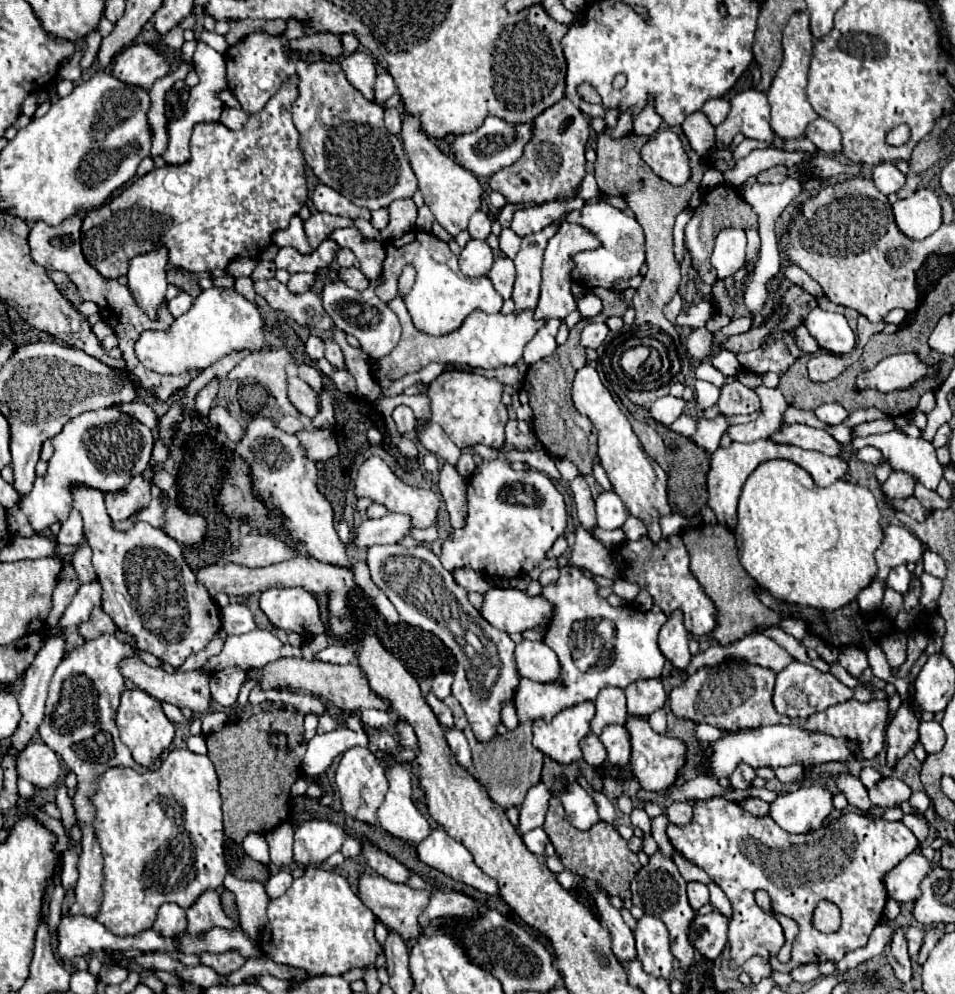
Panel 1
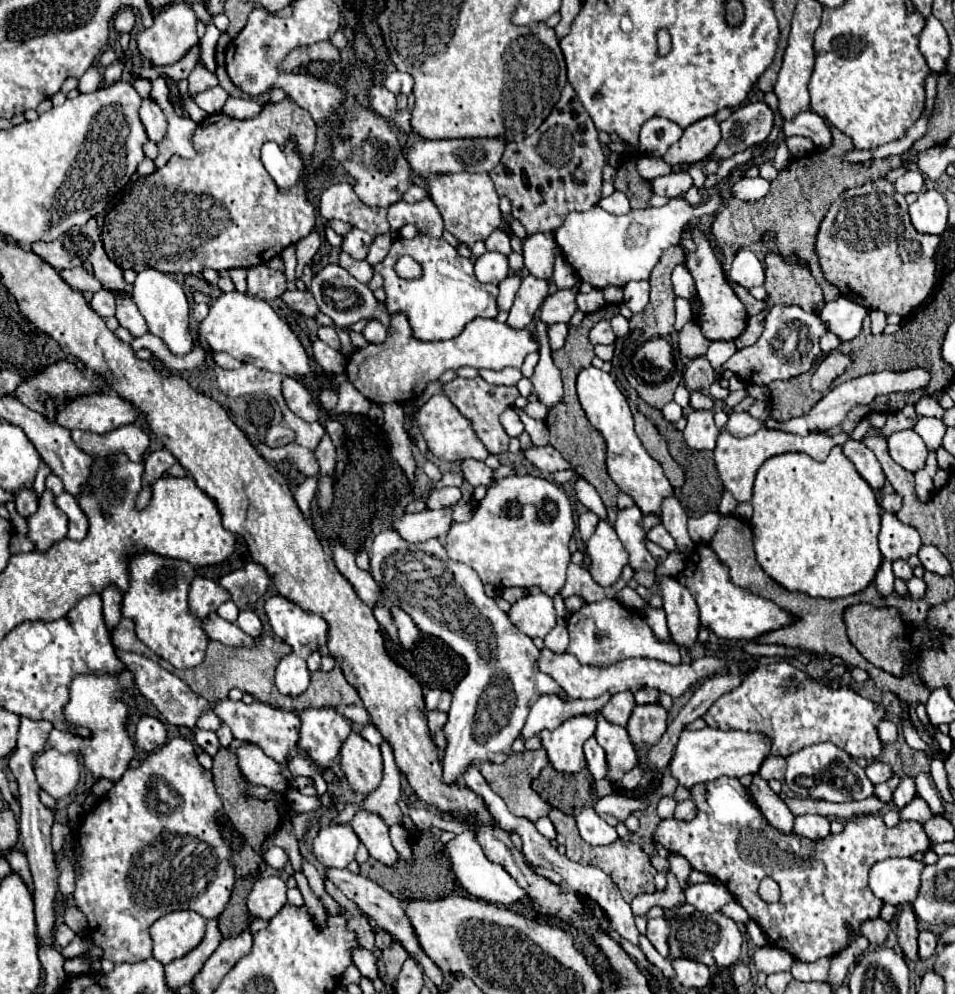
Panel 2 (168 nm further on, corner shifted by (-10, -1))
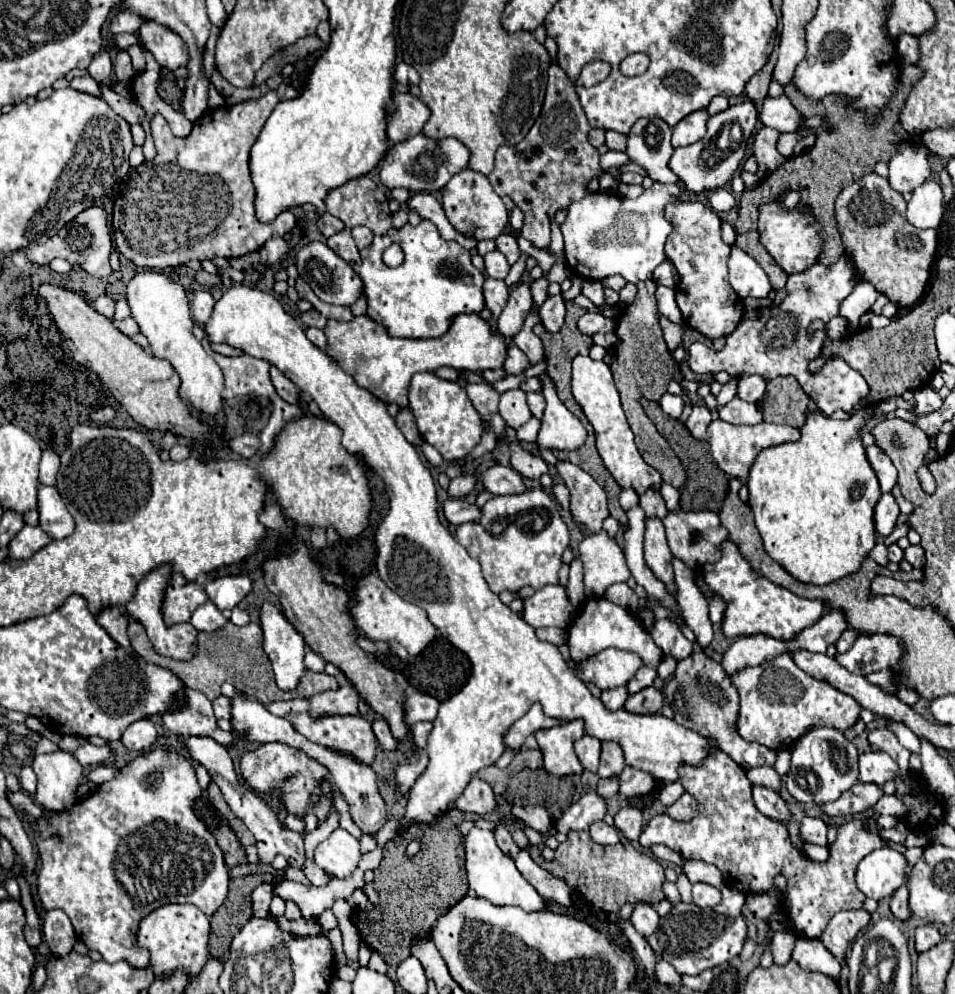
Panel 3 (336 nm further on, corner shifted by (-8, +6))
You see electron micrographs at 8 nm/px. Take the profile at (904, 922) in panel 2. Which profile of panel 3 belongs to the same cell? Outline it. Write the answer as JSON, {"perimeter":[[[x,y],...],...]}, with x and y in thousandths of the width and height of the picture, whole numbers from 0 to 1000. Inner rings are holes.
{"perimeter":[[[945,889],[945,893],[940,893],[940,897],[936,897],[936,901],[932,903],[932,915],[940,926],[951,926],[953,913],[951,913],[951,891],[949,889]]]}

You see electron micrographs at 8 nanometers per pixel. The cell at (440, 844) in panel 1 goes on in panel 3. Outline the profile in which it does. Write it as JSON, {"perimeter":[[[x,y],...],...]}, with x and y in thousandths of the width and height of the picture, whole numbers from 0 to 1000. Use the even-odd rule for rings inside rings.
{"perimeter":[[[494,833],[488,841],[488,877],[492,895],[501,903],[513,905],[517,911],[545,911],[549,918],[568,918],[572,913],[572,905],[549,885],[538,865],[521,853],[517,837],[513,835]]]}

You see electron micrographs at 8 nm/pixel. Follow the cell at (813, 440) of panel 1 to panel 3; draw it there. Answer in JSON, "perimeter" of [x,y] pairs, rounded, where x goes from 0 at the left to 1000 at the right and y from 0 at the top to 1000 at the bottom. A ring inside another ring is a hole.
{"perimeter":[[[909,449],[907,457],[909,457],[909,463],[911,463],[911,467],[921,483],[924,495],[934,495],[934,491],[940,485],[940,475],[938,475],[934,463],[919,449]]]}

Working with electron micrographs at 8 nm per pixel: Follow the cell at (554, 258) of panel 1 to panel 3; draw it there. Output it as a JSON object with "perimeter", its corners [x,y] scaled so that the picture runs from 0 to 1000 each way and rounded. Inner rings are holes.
{"perimeter":[[[584,296],[584,298],[576,298],[576,300],[572,302],[572,306],[568,306],[565,312],[563,312],[565,324],[568,324],[570,330],[572,330],[574,334],[578,334],[578,336],[588,330],[588,326],[591,326],[591,316],[593,316],[593,310],[591,310],[591,302],[588,302],[586,296]]]}

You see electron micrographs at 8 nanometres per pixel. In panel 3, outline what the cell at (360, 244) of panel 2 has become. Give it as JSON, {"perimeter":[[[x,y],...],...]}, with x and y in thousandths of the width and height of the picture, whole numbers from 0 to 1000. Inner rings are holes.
{"perimeter":[[[383,227],[369,229],[369,237],[371,237],[371,243],[373,243],[373,247],[375,247],[377,252],[383,249],[383,247],[387,247],[387,245],[390,245],[390,239],[392,239],[392,235],[390,235]]]}

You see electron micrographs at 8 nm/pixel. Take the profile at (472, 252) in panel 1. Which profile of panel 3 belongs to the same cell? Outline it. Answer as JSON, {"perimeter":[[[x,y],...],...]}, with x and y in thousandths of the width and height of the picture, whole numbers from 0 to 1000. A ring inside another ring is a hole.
{"perimeter":[[[517,252],[517,254],[511,254],[507,258],[507,266],[509,266],[509,276],[513,280],[521,280],[521,282],[528,282],[534,274],[534,266],[530,262],[530,258],[524,254],[524,252]]]}

